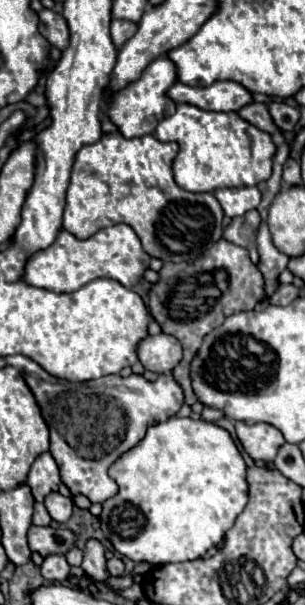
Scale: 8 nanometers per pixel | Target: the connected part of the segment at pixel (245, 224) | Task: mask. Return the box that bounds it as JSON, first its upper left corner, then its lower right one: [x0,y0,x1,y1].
[224,209,260,247]

